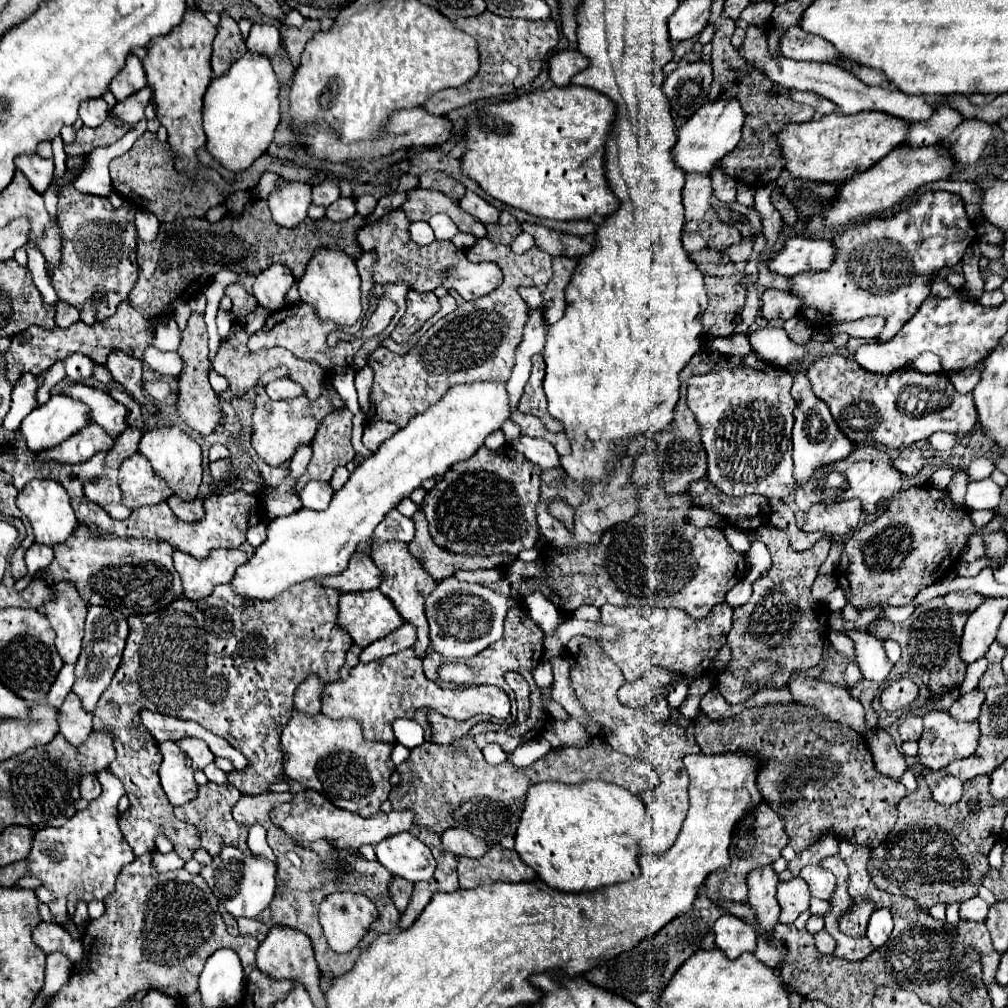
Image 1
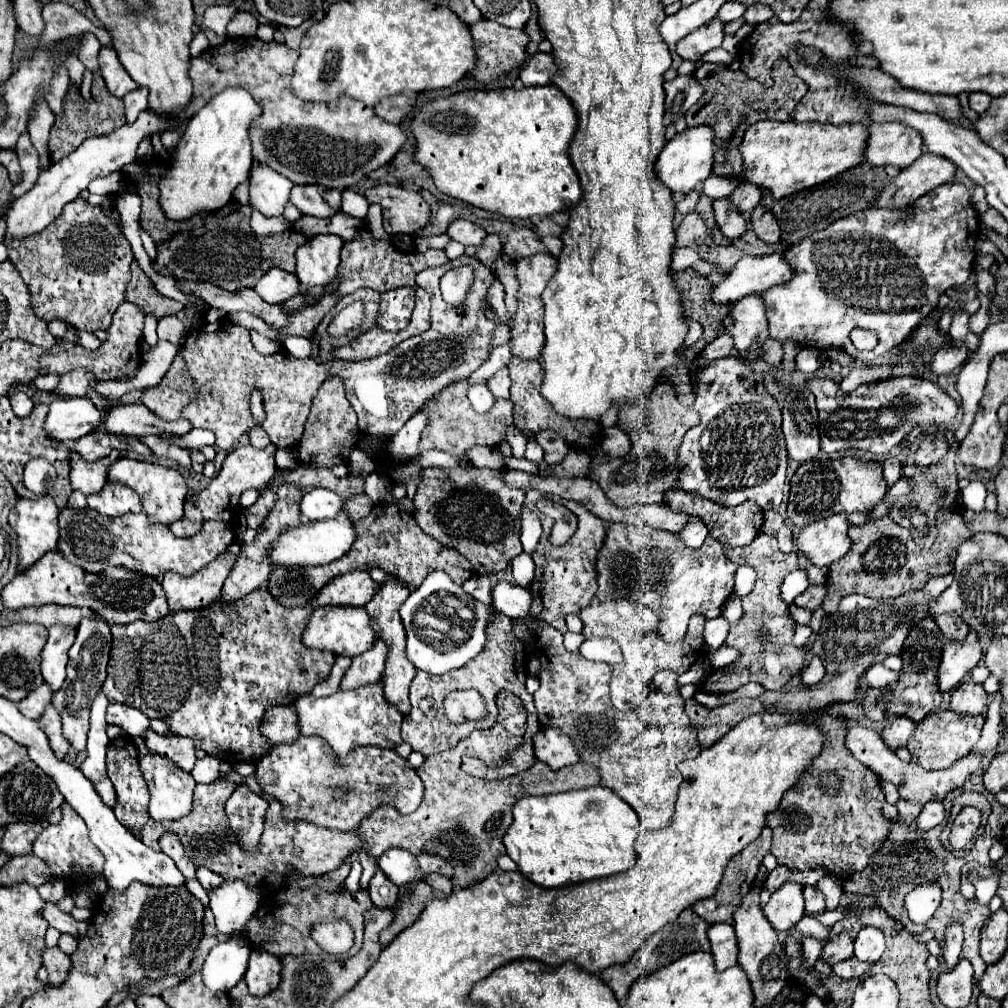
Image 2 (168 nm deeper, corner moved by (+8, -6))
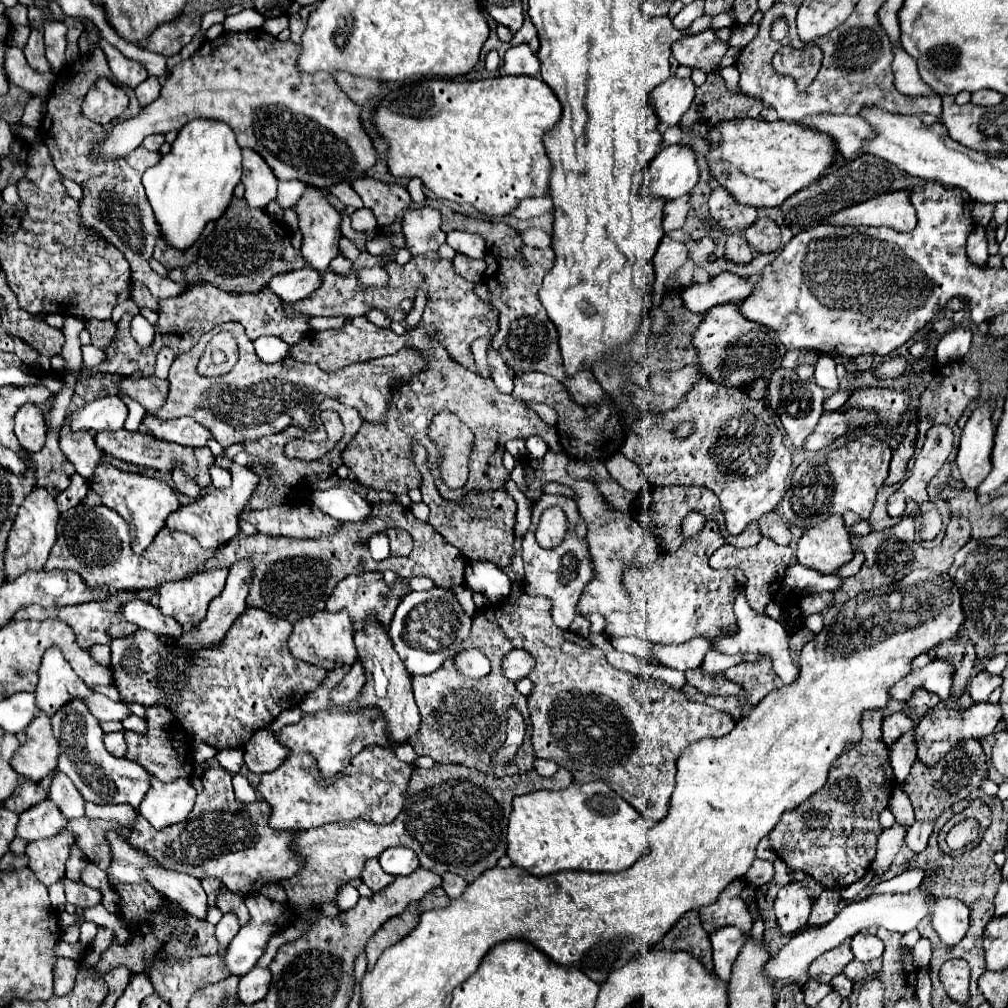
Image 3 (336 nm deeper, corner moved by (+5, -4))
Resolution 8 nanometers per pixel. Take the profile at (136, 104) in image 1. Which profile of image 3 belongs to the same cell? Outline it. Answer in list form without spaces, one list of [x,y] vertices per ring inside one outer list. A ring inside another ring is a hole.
[[[148,77],[144,83],[140,83],[136,89],[136,99],[140,103],[140,107],[152,103],[154,99],[158,99],[158,93],[160,93],[160,85],[158,85],[158,79],[156,77]]]

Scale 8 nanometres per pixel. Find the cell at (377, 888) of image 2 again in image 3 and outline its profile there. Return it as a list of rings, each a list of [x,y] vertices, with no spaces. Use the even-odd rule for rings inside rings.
[[[370,859],[370,861],[366,863],[366,867],[364,867],[362,881],[364,881],[364,883],[366,883],[374,893],[378,893],[378,891],[386,889],[386,887],[394,881],[394,877],[382,871],[378,859]]]

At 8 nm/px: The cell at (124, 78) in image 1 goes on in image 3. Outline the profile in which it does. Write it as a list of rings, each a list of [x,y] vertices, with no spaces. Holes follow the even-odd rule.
[[[100,41],[100,49],[104,51],[106,59],[108,59],[108,65],[110,65],[110,71],[114,75],[114,79],[122,85],[122,87],[138,87],[146,77],[146,69],[138,63],[138,61],[132,61],[132,59],[126,59],[114,45],[110,45],[108,41]]]

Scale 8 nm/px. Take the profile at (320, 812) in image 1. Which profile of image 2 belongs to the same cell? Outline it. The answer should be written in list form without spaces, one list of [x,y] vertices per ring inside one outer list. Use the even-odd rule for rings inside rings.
[[[219,777],[211,785],[197,785],[191,813],[179,821],[167,823],[155,823],[153,819],[149,819],[141,829],[141,841],[153,849],[159,849],[159,837],[167,831],[175,833],[185,847],[185,855],[193,861],[197,869],[207,867],[213,873],[219,873],[225,881],[243,879],[249,887],[259,887],[261,883],[265,883],[267,873],[263,871],[273,871],[277,875],[323,875],[337,869],[351,855],[351,851],[355,851],[355,835],[351,835],[351,831],[331,831],[303,821],[287,823],[281,817],[283,807],[277,801],[271,801],[265,813],[265,829],[259,847],[255,851],[239,847],[225,815],[225,801],[231,797],[233,787],[235,783],[227,777]]]

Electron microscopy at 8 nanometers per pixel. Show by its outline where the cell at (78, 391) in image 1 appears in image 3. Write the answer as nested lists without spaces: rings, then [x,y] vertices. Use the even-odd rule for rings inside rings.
[[[146,413],[142,427],[148,429],[152,435],[164,441],[174,441],[180,445],[190,445],[190,447],[202,447],[210,439],[210,431],[202,427],[198,421],[190,417],[180,417],[180,419],[170,419],[170,421],[158,421],[150,413]]]

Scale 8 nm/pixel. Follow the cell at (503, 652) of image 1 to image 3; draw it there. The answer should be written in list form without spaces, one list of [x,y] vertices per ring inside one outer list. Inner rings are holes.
[[[478,613],[474,615],[474,625],[466,644],[478,651],[484,651],[491,661],[490,675],[486,675],[484,679],[462,677],[454,669],[454,663],[444,663],[432,675],[412,677],[414,697],[420,709],[422,723],[418,733],[410,739],[410,745],[418,755],[428,755],[436,763],[460,763],[460,765],[478,769],[482,773],[492,773],[496,777],[530,771],[536,761],[530,731],[524,739],[524,747],[520,749],[520,763],[512,761],[508,765],[494,765],[490,761],[490,753],[496,751],[506,739],[504,709],[508,705],[518,705],[522,713],[528,713],[528,699],[516,689],[514,681],[506,681],[506,677],[502,677],[502,657],[514,649],[510,645],[510,639],[502,633],[502,629],[498,629],[498,625],[494,625],[494,621],[486,621],[486,617]]]

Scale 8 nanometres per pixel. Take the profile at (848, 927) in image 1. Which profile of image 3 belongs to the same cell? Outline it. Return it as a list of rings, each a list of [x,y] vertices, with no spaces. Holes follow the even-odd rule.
[[[842,943],[838,947],[834,947],[830,953],[822,953],[822,957],[818,957],[812,965],[810,965],[810,977],[816,977],[818,981],[830,981],[834,975],[842,973],[842,969],[846,967],[848,961],[852,961],[852,949],[848,943]]]

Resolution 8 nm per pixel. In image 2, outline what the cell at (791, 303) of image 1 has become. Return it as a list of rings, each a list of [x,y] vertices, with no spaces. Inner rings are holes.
[[[743,297],[731,305],[723,317],[723,329],[733,337],[733,353],[747,361],[761,357],[763,343],[767,341],[767,313],[763,311],[761,297]]]

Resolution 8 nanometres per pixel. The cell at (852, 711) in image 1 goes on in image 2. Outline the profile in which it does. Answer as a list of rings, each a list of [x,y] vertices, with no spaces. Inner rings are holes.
[[[849,721],[847,747],[873,773],[877,773],[881,779],[885,779],[885,781],[889,781],[889,783],[899,787],[901,799],[897,801],[897,813],[899,813],[897,821],[903,823],[903,825],[911,825],[919,817],[919,813],[921,813],[921,809],[923,809],[923,805],[927,801],[937,801],[937,799],[943,801],[943,797],[949,791],[961,787],[965,783],[965,779],[969,779],[979,769],[979,763],[981,763],[981,755],[969,753],[965,759],[959,759],[959,763],[955,763],[949,769],[943,769],[943,771],[925,771],[925,769],[921,769],[915,763],[903,763],[901,759],[897,759],[897,755],[891,749],[887,749],[887,745],[879,739],[879,733],[869,729],[869,727],[865,727],[865,725],[861,725],[859,721]]]

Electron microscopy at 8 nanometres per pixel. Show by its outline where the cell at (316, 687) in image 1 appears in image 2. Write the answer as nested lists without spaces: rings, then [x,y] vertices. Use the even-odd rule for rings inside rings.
[[[271,707],[263,717],[259,733],[267,739],[269,745],[283,745],[293,743],[299,737],[297,729],[297,715],[293,707]]]

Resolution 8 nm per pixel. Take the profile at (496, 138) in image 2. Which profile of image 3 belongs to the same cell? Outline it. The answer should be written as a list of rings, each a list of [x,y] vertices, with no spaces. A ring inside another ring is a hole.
[[[492,77],[480,81],[420,79],[382,97],[376,127],[390,145],[388,169],[396,177],[418,177],[442,199],[470,203],[480,213],[504,217],[526,197],[550,195],[552,165],[544,149],[544,133],[560,121],[562,105],[540,77]]]

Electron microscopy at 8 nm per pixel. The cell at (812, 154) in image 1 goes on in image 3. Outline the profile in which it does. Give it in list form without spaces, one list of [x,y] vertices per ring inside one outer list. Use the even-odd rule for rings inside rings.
[[[780,119],[722,121],[710,131],[708,141],[712,145],[708,155],[712,177],[726,187],[736,201],[754,207],[782,205],[790,195],[812,185],[828,167],[832,167],[838,155],[838,145],[830,135]]]

